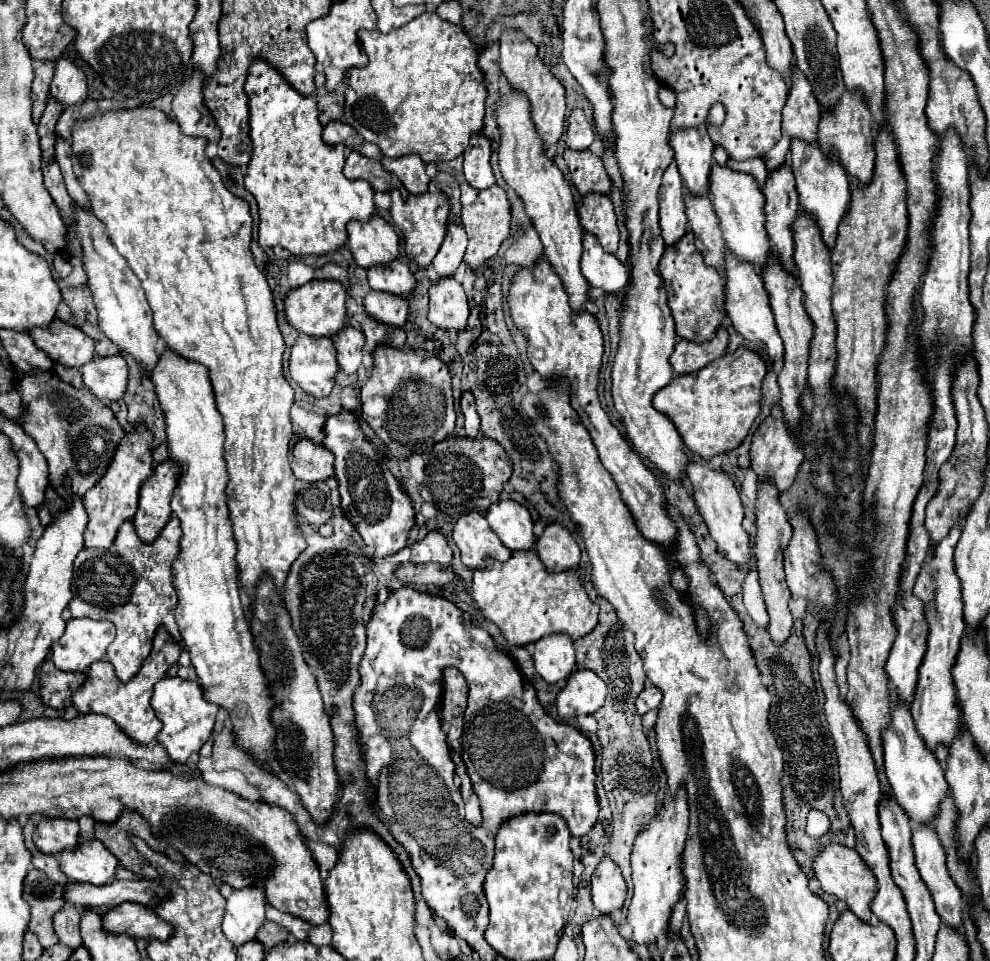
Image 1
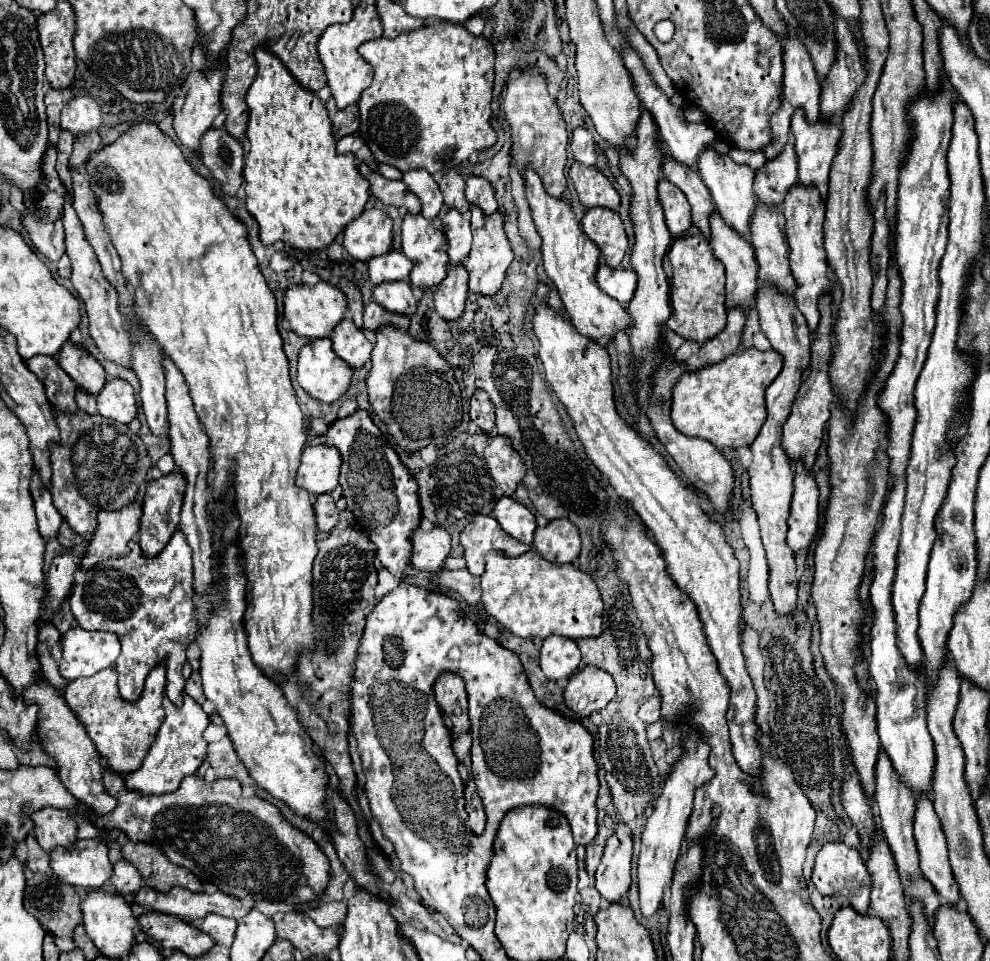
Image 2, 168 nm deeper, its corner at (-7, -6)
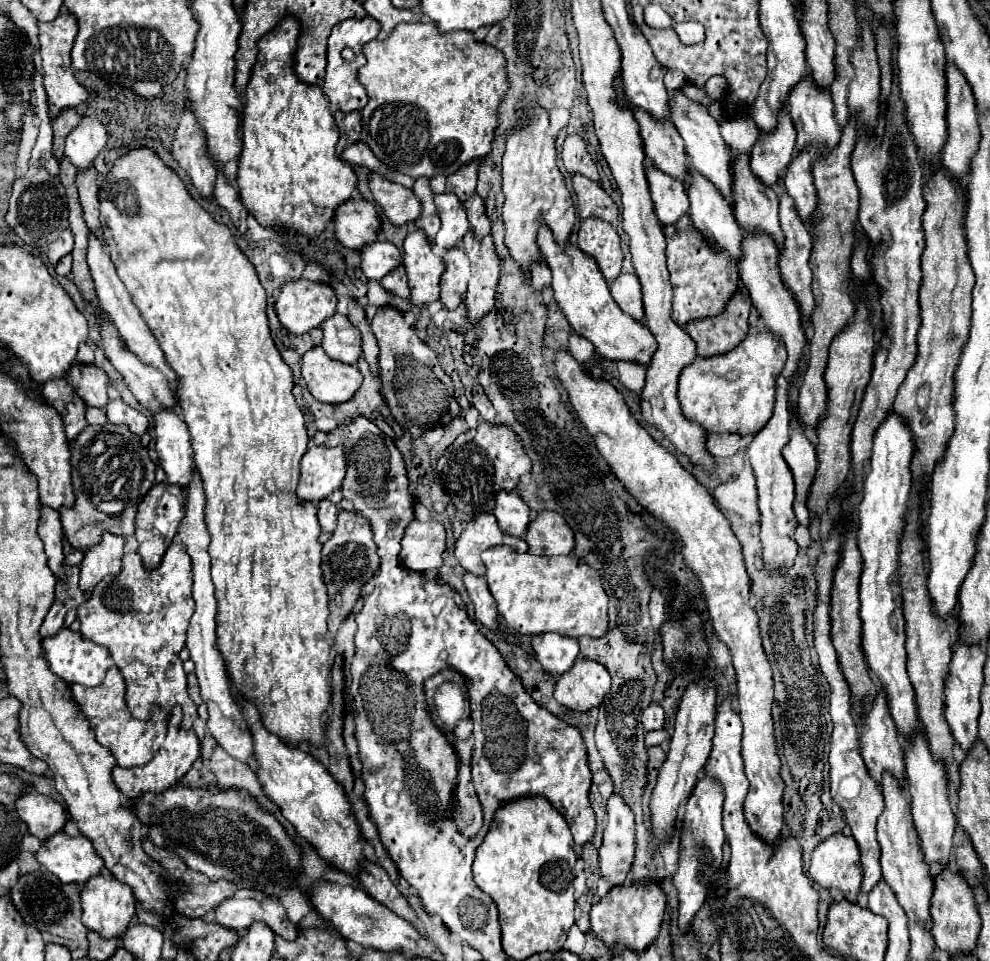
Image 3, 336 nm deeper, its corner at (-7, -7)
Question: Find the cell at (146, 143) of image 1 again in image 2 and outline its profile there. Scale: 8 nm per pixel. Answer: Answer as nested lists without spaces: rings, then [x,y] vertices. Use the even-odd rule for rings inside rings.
[[[139,123],[129,127],[127,133],[123,133],[115,143],[105,145],[103,149],[95,151],[95,155],[91,155],[91,159],[87,159],[85,163],[87,175],[91,179],[91,187],[97,193],[97,205],[99,211],[103,215],[103,223],[105,229],[121,257],[121,265],[123,265],[123,275],[127,279],[129,285],[135,287],[135,301],[139,307],[139,313],[149,329],[151,335],[155,335],[155,339],[161,343],[163,351],[167,353],[167,357],[179,367],[179,371],[185,375],[185,381],[189,385],[191,391],[191,399],[195,403],[195,411],[197,417],[201,421],[201,425],[205,427],[205,433],[209,435],[211,441],[211,449],[213,449],[213,465],[215,465],[215,497],[221,497],[225,487],[227,487],[227,479],[229,483],[235,485],[235,509],[239,513],[241,519],[241,527],[239,527],[239,545],[243,551],[243,559],[245,559],[245,577],[247,577],[247,611],[243,617],[243,625],[247,631],[247,639],[249,639],[249,651],[253,655],[253,661],[265,671],[265,675],[275,677],[277,673],[281,673],[283,677],[291,675],[295,665],[297,665],[297,655],[299,649],[309,649],[313,643],[313,623],[311,623],[311,611],[313,611],[313,597],[311,597],[311,567],[313,567],[313,559],[317,555],[317,525],[315,525],[315,515],[313,515],[313,505],[309,501],[309,493],[301,487],[295,485],[295,473],[297,467],[301,463],[301,451],[305,447],[305,423],[303,423],[303,413],[297,405],[297,395],[295,389],[291,385],[289,379],[289,363],[287,357],[283,355],[283,341],[277,329],[277,303],[275,303],[275,295],[269,291],[265,277],[261,275],[259,267],[257,267],[257,259],[251,253],[249,241],[247,241],[247,227],[241,219],[237,219],[227,205],[213,193],[211,183],[197,175],[195,169],[191,167],[191,163],[185,159],[183,151],[179,149],[179,145],[165,135],[155,123]]]

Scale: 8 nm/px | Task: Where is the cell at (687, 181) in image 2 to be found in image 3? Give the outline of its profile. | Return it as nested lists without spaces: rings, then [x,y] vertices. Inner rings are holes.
[[[617,74],[615,76],[615,92],[619,94],[619,102],[623,106],[627,106],[633,114],[635,120],[639,122],[639,134],[643,138],[643,150],[645,154],[653,160],[653,164],[671,174],[673,178],[687,182],[687,154],[685,154],[685,144],[683,138],[679,136],[679,132],[675,130],[671,120],[655,120],[649,112],[633,106],[625,92],[623,92],[623,80]]]

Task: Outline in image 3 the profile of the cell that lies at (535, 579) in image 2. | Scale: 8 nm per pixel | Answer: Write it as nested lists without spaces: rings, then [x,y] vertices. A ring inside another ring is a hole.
[[[493,546],[481,554],[487,568],[487,582],[493,598],[497,600],[499,614],[505,622],[521,634],[543,634],[557,632],[561,636],[591,636],[599,638],[607,632],[607,594],[601,586],[599,574],[579,556],[533,556],[529,552],[519,554],[509,546]]]

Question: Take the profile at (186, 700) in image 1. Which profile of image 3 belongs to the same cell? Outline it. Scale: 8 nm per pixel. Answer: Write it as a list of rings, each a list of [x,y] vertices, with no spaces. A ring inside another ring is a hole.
[[[179,706],[173,708],[171,718],[169,718],[169,730],[167,730],[167,738],[163,742],[163,746],[155,752],[153,760],[143,764],[143,766],[135,766],[135,768],[113,768],[113,780],[119,786],[121,794],[125,796],[125,800],[137,800],[141,794],[145,792],[153,792],[159,794],[175,784],[179,784],[179,780],[183,778],[183,774],[193,766],[193,762],[199,758],[199,738],[195,736],[193,730],[183,730],[181,728],[181,714],[179,714]]]

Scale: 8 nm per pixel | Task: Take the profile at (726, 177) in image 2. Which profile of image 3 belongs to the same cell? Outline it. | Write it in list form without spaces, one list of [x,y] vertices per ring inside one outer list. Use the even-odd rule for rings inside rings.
[[[681,90],[669,98],[669,108],[671,108],[671,122],[675,124],[677,132],[683,136],[685,142],[685,152],[689,156],[691,166],[701,172],[705,178],[709,178],[721,192],[731,200],[731,184],[733,184],[733,174],[731,174],[731,154],[727,150],[727,144],[719,132],[717,120],[709,114],[709,110],[695,102],[689,100]]]

